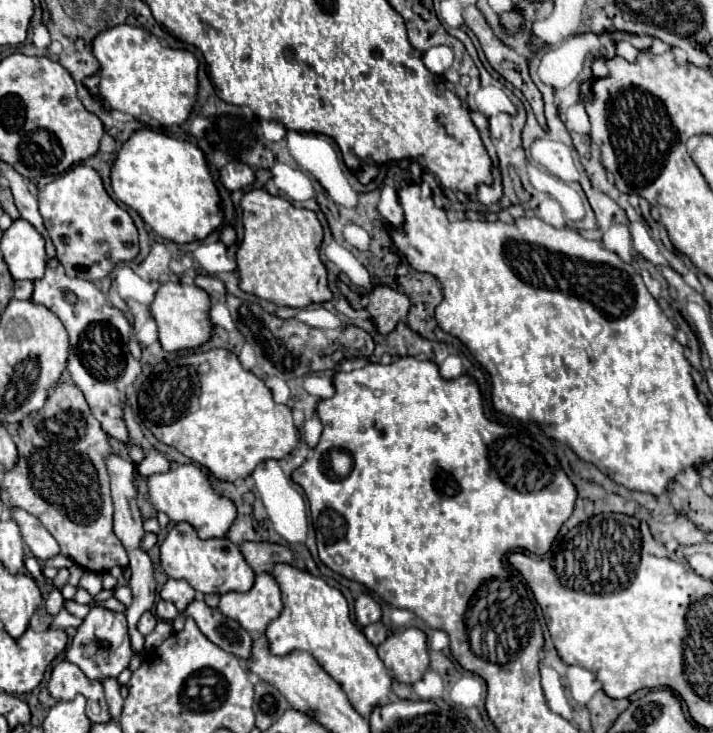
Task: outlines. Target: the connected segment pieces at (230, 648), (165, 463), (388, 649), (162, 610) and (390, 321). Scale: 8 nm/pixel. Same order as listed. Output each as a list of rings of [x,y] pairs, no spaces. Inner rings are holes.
[[[195,599],[185,609],[185,613],[173,621],[173,629],[177,633],[183,629],[185,617],[193,617],[195,623],[199,625],[199,629],[203,631],[203,635],[209,637],[209,641],[213,641],[215,645],[219,645],[227,653],[233,653],[235,657],[239,657],[243,661],[251,659],[253,639],[249,637],[249,633],[237,621],[227,619],[217,609],[207,607],[203,599]]]
[[[153,451],[153,453],[149,453],[149,455],[143,459],[143,463],[137,467],[137,473],[139,473],[141,477],[149,477],[149,475],[153,475],[153,473],[169,471],[169,467],[171,467],[171,461],[169,461],[165,455]]]
[[[415,627],[391,633],[385,643],[377,647],[377,653],[393,677],[405,685],[413,685],[429,669],[427,637]]]
[[[163,599],[157,603],[155,613],[157,613],[157,617],[159,617],[161,621],[173,621],[173,619],[177,617],[177,609],[175,609],[175,605],[173,605],[171,601],[163,601]]]
[[[377,285],[369,293],[369,303],[365,309],[371,315],[375,329],[385,335],[385,333],[391,333],[395,329],[395,325],[405,319],[409,305],[411,303],[403,293]]]

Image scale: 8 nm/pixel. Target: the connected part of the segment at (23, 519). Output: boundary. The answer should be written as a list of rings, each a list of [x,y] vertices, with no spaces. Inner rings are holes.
[[[17,507],[9,509],[9,517],[19,525],[25,545],[31,549],[31,553],[39,561],[59,555],[59,545],[57,545],[55,537],[41,525],[41,521],[37,517],[33,517],[31,513],[17,509]]]

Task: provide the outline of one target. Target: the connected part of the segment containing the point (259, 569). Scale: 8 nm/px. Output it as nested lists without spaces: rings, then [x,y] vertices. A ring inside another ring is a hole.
[[[245,541],[239,545],[245,561],[255,573],[269,573],[277,563],[291,563],[293,553],[277,543],[251,543]]]

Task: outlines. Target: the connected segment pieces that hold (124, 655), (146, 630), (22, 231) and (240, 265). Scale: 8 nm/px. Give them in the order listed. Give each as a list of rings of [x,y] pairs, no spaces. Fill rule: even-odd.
[[[99,605],[91,607],[89,615],[77,627],[75,637],[67,647],[67,661],[75,663],[89,679],[97,679],[97,681],[103,681],[105,677],[119,677],[119,673],[129,667],[131,657],[133,651],[129,647],[125,613],[115,613]]]
[[[147,611],[147,613],[143,613],[143,617],[139,619],[139,631],[143,633],[143,635],[149,635],[153,629],[155,629],[155,625],[157,625],[157,617],[151,613],[151,611]]]
[[[25,219],[13,221],[1,239],[3,259],[13,279],[41,279],[47,265],[45,241]]]
[[[253,189],[241,199],[243,241],[237,247],[237,275],[245,293],[283,307],[307,307],[331,299],[327,269],[319,259],[323,227],[309,209],[297,209],[287,199]]]

